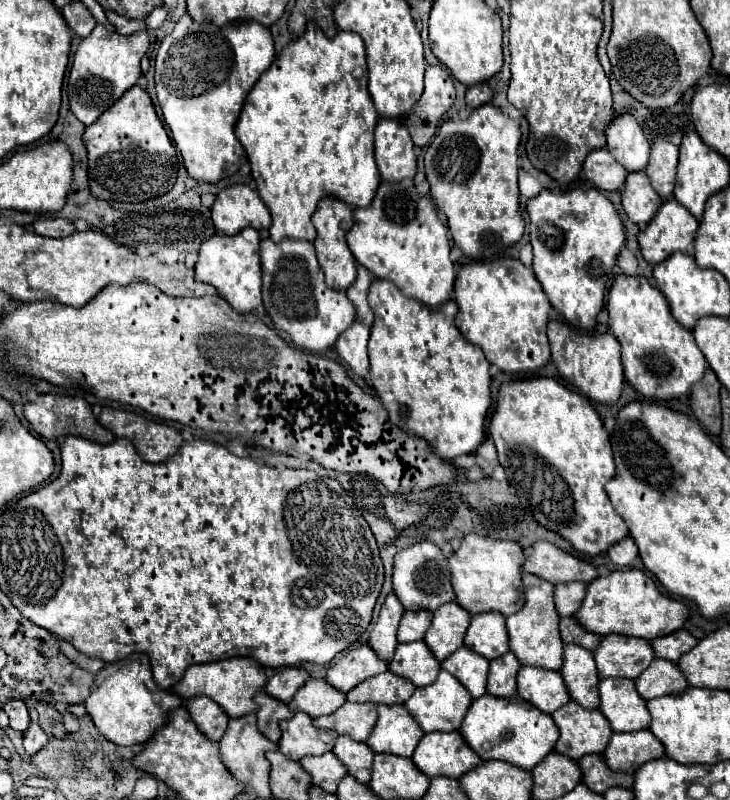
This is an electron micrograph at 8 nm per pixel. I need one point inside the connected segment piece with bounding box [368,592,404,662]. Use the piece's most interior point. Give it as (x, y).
(383, 636)

